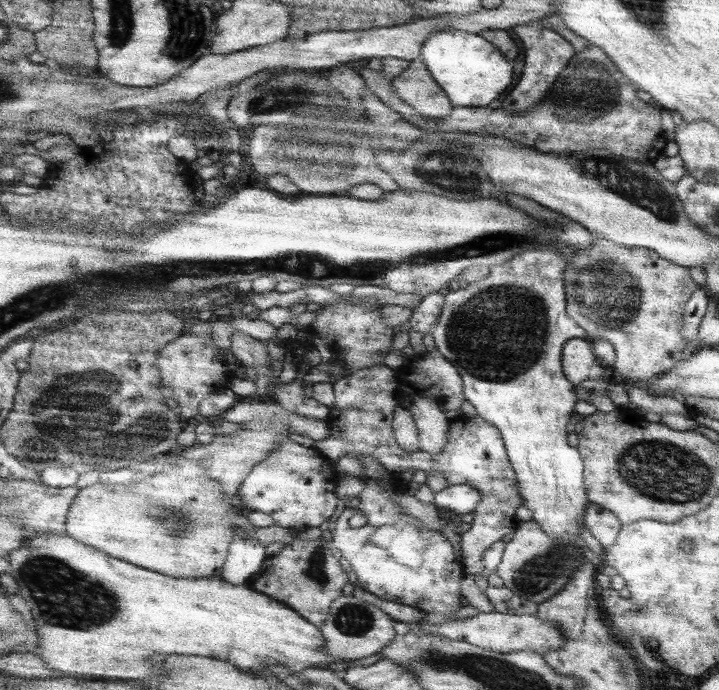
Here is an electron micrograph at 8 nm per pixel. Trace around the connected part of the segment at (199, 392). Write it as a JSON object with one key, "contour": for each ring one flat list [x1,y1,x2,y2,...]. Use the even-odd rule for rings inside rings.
{"contour":[[203,322,203,324,195,324,191,326,183,336,179,336,177,340,173,340,171,344,163,346,163,350,159,352,157,358,157,366,161,370,161,380,167,388,173,390,175,402,179,402,179,416,183,424,193,424,199,422,199,404,229,388,229,382,233,378,237,378,227,364,227,356,233,354,231,348,221,348,215,338,213,338,213,322]]}

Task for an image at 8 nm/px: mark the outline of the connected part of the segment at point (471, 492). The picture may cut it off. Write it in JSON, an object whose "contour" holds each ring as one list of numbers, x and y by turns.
{"contour":[[449,486,441,490,439,494,433,494,435,506,445,514,469,514,475,512,479,502,483,500,483,494,473,486]]}

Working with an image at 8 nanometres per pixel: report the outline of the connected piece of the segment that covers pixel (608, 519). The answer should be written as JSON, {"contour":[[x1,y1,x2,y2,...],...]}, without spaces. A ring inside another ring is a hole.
{"contour":[[595,504,589,506,589,512,585,514,585,524,587,524,587,530,591,532,591,536,597,542,601,542,601,546,605,550,609,550,611,546,617,544,617,538,623,530,621,520,613,512,603,510,601,506,595,506]]}

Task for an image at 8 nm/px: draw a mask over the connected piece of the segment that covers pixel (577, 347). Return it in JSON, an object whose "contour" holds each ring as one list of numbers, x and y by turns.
{"contour":[[589,338,585,340,569,340,563,352,563,368,567,378,577,386,585,380,597,380,603,376,611,376,611,370,605,368,593,348]]}

